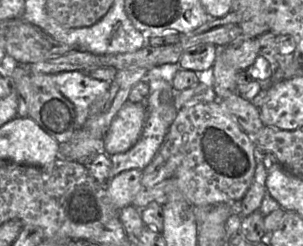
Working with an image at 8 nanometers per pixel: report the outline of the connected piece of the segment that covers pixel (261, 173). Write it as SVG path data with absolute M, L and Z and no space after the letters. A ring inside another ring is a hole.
M257 151L256 169L252 183L240 201L240 216L242 218L258 210L263 216L266 216L281 208L277 201L271 197L266 189L268 172L263 165L260 154L261 153Z

